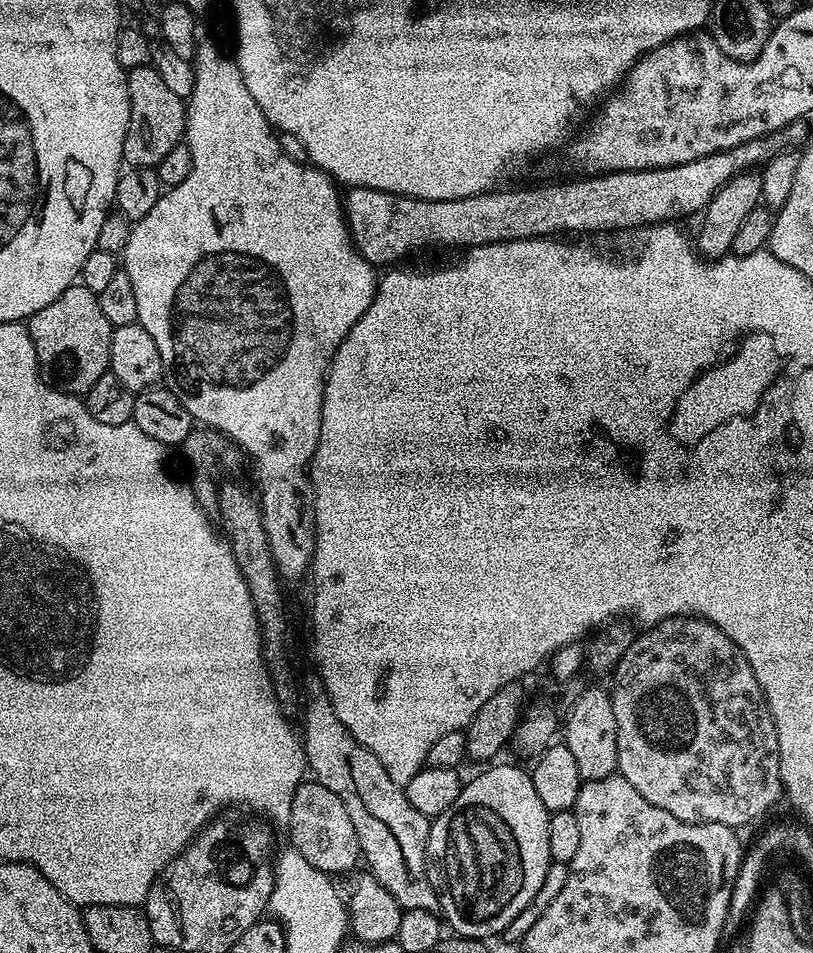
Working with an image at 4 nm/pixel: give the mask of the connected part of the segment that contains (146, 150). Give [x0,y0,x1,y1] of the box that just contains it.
[123,62,186,168]

